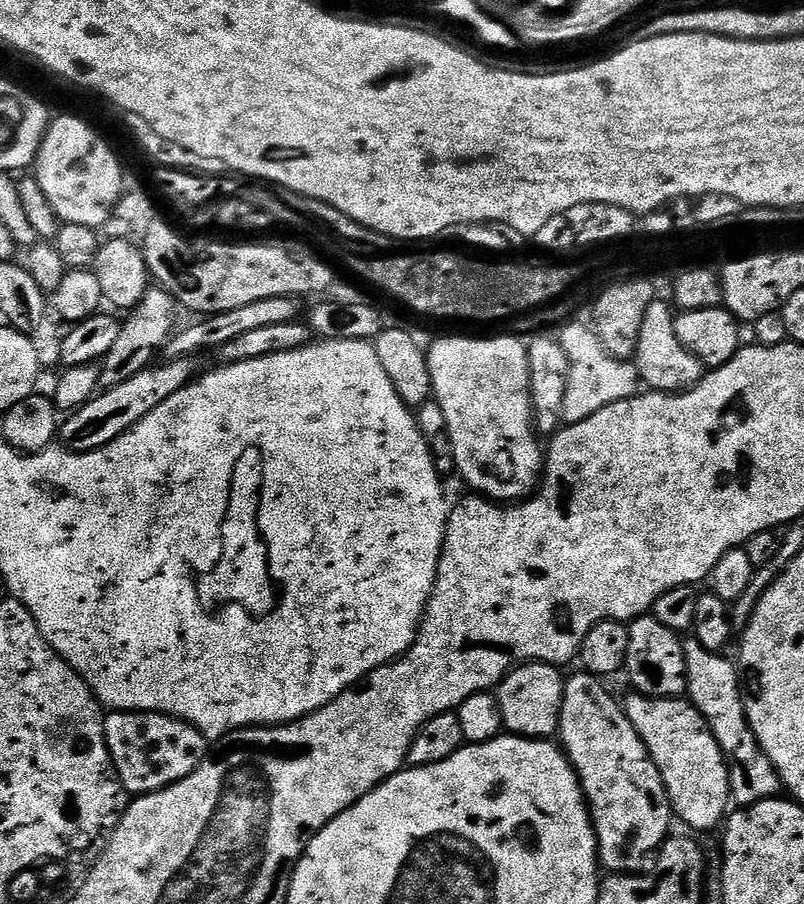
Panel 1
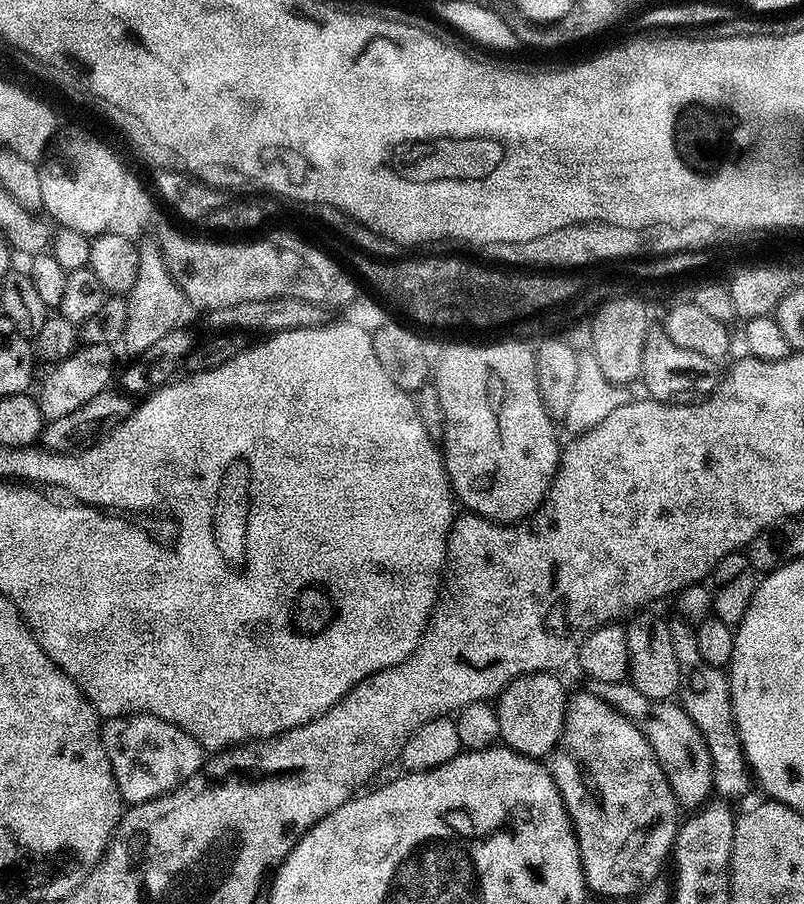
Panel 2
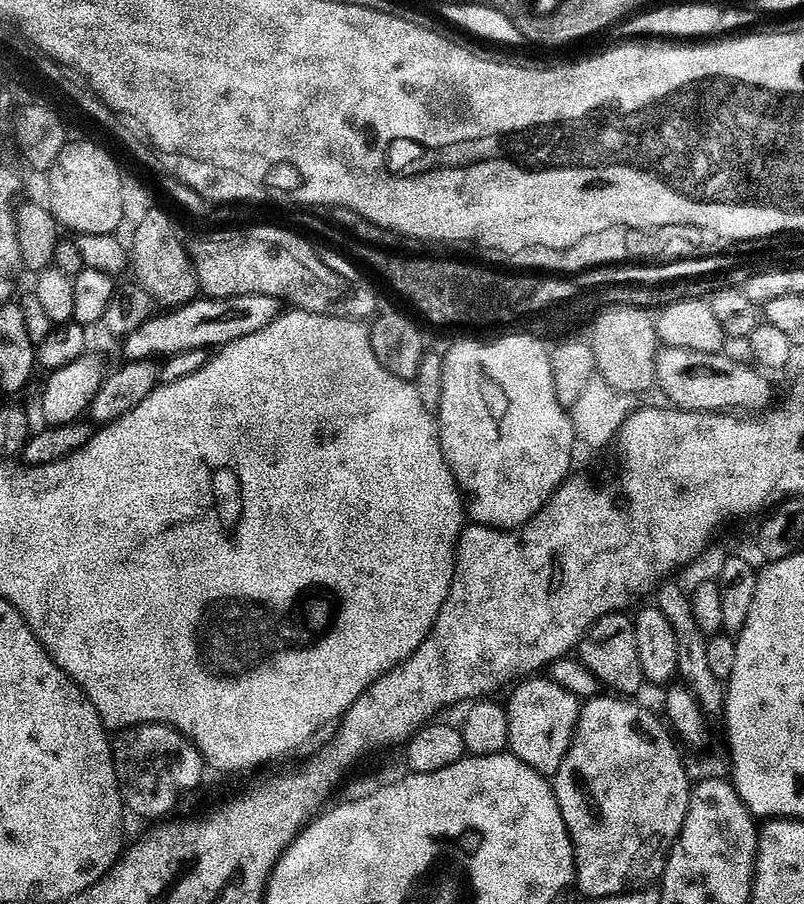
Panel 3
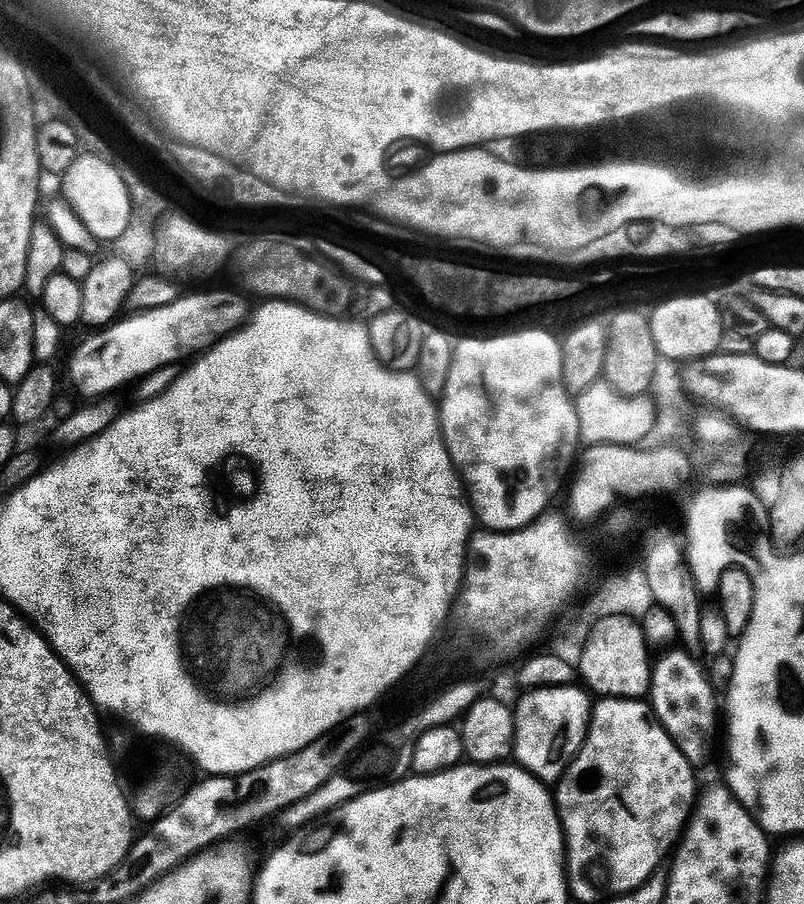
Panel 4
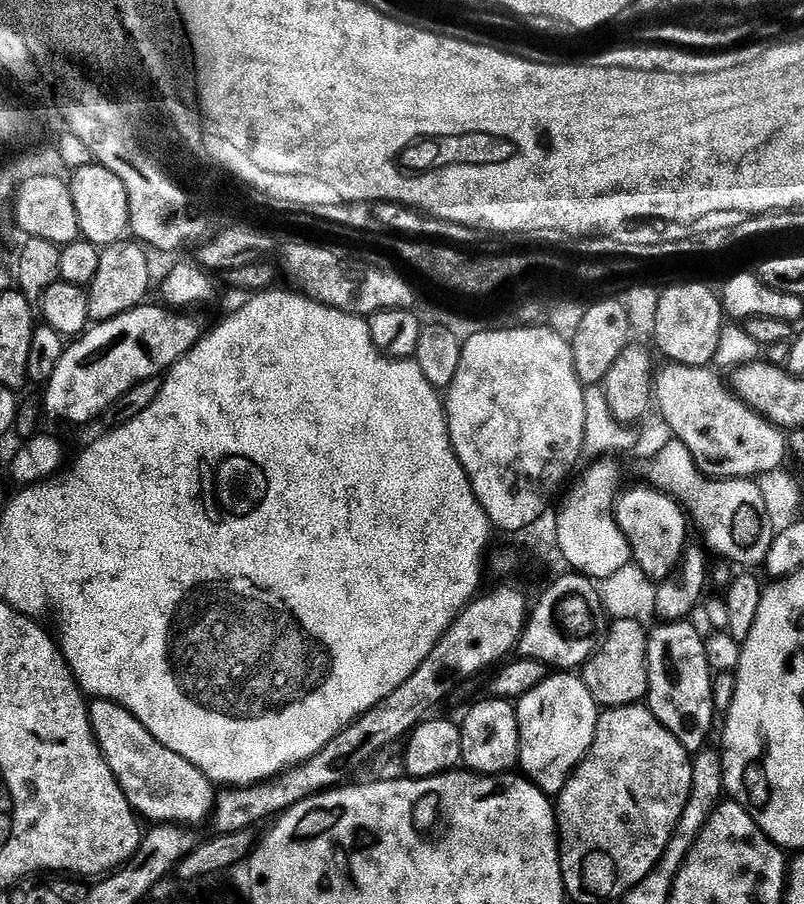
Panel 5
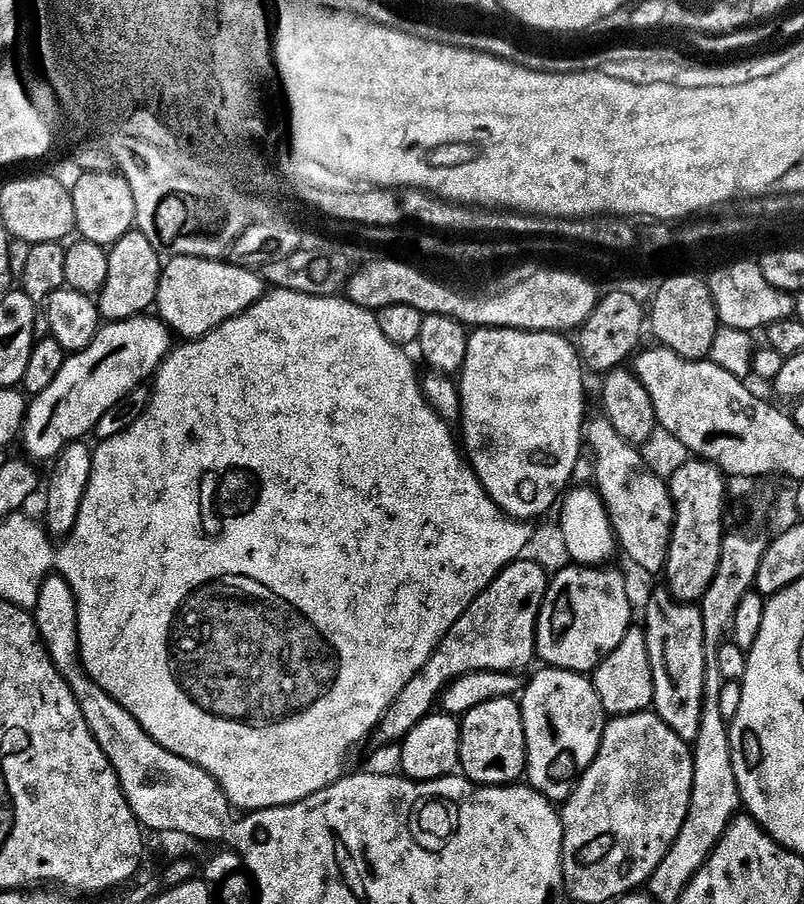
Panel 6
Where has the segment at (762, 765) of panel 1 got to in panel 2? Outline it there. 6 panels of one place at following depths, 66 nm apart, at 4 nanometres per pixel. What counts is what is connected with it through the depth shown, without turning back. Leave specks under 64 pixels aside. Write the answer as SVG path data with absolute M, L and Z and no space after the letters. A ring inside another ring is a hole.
M700 666L696 677L689 684L687 681L683 696L682 707L688 717L696 723L696 729L704 737L708 753L712 756L715 791L724 798L746 795L748 780L750 784L750 769L740 746L740 737L736 735L736 719L732 713L732 690L729 677L723 671Z

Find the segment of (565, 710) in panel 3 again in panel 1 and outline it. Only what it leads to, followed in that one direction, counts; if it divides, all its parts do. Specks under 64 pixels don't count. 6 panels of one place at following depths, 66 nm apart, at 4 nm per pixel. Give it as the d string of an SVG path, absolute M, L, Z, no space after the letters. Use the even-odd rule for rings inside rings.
M521 664L500 681L494 695L504 728L513 736L523 736L530 740L543 740L557 735L560 727L562 694L565 677L560 676L561 669L551 664Z

